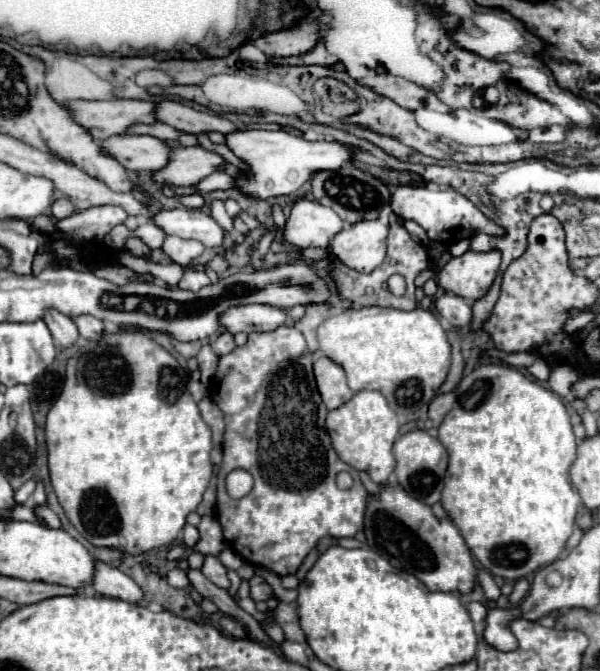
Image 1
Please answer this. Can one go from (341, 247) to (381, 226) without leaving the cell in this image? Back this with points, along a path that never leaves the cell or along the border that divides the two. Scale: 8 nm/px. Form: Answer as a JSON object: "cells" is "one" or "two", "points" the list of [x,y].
{"cells":"one","points":[[361,239]]}

